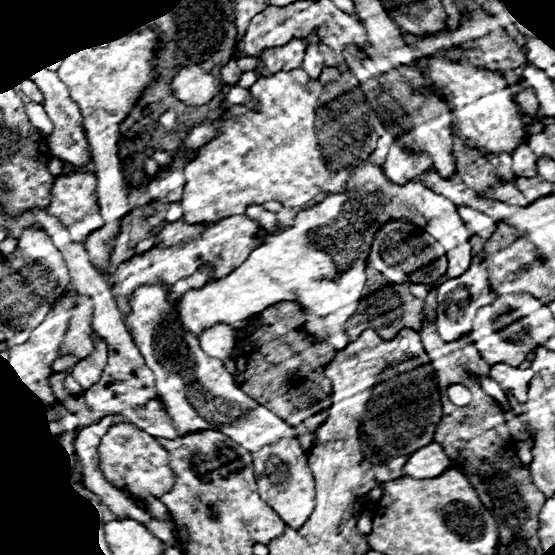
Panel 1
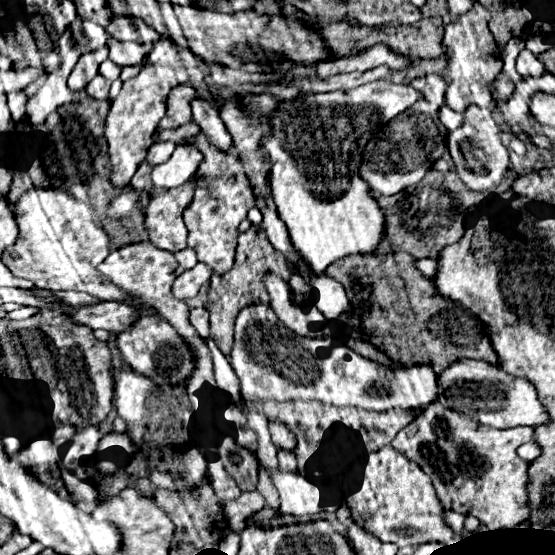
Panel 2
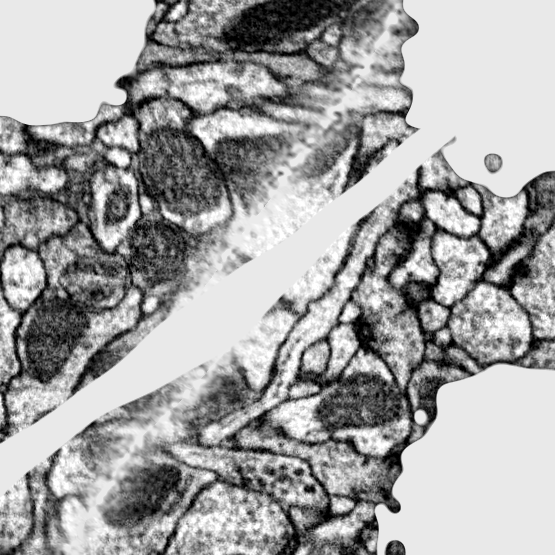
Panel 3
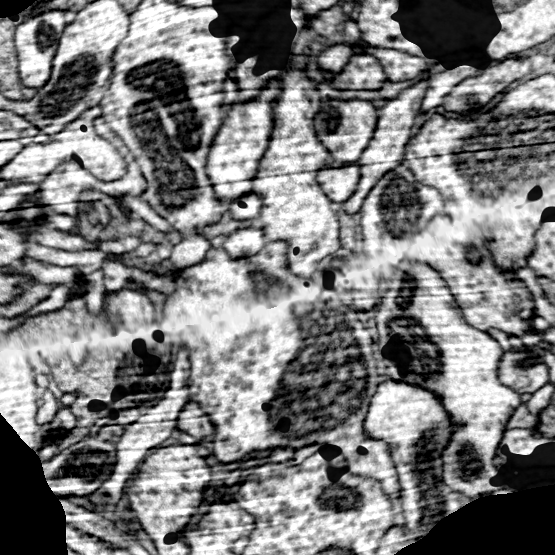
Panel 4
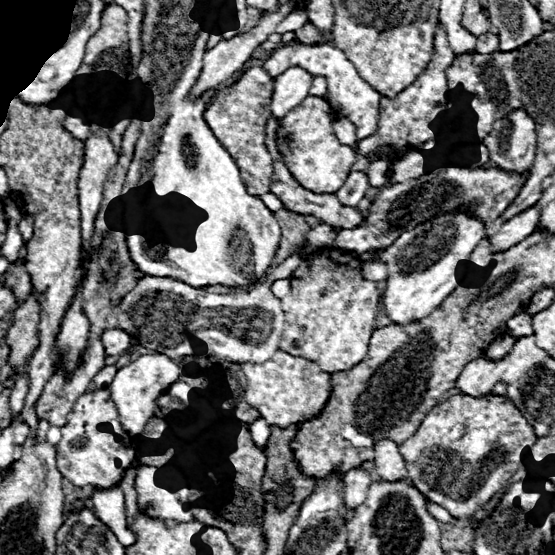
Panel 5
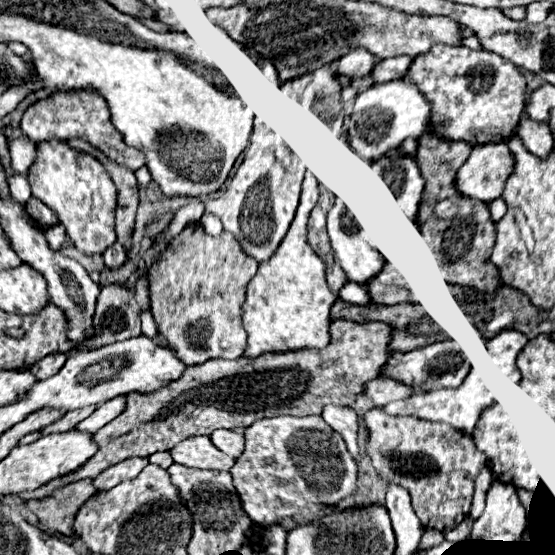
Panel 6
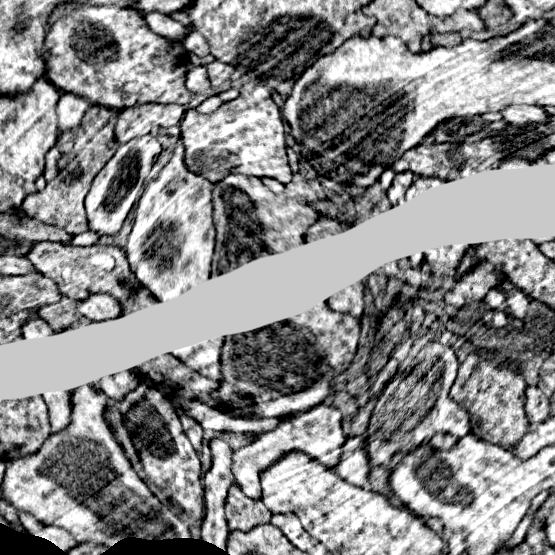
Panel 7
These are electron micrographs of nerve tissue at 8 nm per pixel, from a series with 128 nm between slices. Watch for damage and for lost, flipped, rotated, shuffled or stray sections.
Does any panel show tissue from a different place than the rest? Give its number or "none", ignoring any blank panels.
4

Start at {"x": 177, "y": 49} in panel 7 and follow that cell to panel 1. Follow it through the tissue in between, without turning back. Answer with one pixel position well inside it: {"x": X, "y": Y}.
{"x": 515, "y": 380}

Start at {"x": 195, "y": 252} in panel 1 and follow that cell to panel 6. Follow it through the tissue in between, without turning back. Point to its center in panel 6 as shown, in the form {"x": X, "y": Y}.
{"x": 126, "y": 189}

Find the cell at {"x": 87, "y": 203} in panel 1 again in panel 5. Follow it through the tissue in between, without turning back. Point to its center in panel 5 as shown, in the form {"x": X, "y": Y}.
{"x": 482, "y": 192}

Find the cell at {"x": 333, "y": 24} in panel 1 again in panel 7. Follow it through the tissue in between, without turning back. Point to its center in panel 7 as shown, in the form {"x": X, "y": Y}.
{"x": 410, "y": 408}

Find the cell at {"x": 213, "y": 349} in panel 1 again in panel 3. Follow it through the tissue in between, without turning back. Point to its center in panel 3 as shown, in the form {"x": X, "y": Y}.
{"x": 345, "y": 339}

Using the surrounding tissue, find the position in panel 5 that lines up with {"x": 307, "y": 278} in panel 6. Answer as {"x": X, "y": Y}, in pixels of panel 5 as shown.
{"x": 262, "y": 402}

